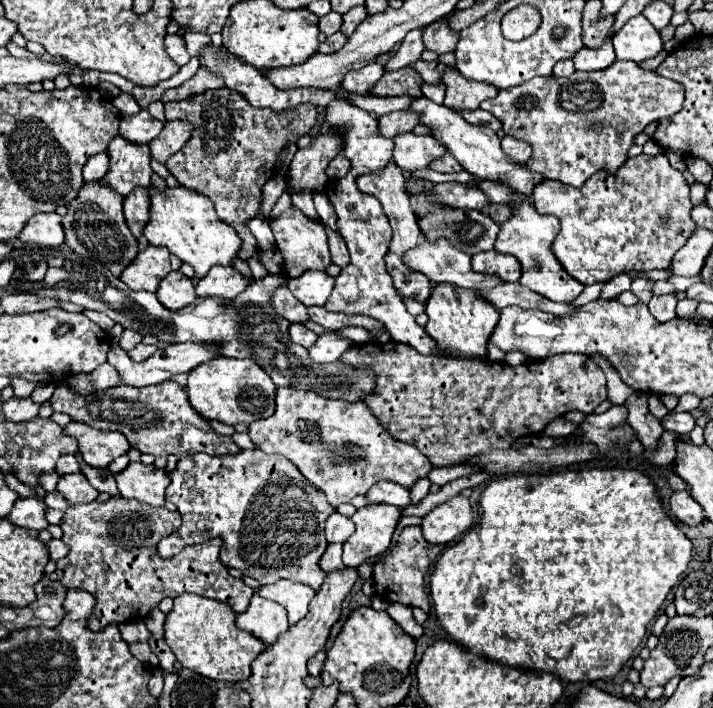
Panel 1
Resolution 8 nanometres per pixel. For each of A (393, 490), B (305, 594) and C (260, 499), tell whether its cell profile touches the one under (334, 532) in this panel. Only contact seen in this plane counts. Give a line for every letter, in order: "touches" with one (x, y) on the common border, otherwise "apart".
A: apart
B: apart
C: touches (324, 527)

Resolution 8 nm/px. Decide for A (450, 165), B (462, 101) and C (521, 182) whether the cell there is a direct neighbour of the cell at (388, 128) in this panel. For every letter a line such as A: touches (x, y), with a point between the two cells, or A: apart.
A: apart
B: apart
C: touches (415, 113)

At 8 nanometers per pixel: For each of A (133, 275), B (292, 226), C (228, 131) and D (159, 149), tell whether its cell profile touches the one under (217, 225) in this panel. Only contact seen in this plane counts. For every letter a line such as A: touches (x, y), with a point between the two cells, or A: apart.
A: touches (161, 246)
B: apart
C: touches (217, 214)
D: apart

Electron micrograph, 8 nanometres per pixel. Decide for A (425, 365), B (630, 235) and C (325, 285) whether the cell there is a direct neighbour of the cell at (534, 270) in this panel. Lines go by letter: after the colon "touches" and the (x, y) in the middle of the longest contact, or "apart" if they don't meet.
A: apart
B: touches (553, 240)
C: apart

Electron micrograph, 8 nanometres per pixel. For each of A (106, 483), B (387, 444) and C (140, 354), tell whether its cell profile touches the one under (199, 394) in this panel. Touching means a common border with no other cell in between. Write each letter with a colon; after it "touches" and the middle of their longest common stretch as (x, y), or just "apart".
A: apart
B: touches (272, 413)
C: apart

